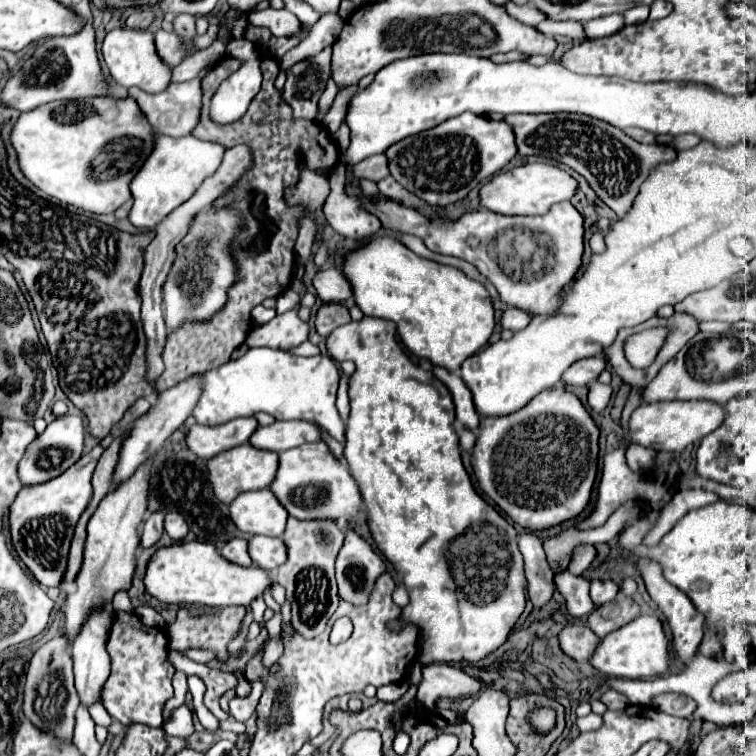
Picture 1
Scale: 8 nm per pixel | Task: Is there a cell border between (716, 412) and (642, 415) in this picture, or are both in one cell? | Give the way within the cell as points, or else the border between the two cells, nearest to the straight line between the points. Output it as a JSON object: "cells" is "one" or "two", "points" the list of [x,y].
{"cells":"one","points":[[714,415],[690,414]]}

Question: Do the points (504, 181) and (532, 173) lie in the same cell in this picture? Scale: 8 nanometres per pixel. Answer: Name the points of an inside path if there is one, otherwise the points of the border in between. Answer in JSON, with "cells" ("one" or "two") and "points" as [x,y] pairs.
{"cells":"one","points":[[513,192]]}

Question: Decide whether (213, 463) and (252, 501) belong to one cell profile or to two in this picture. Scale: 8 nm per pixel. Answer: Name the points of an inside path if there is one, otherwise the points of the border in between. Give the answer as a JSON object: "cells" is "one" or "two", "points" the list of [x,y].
{"cells":"two","points":[[228,505],[241,492],[269,489]]}

